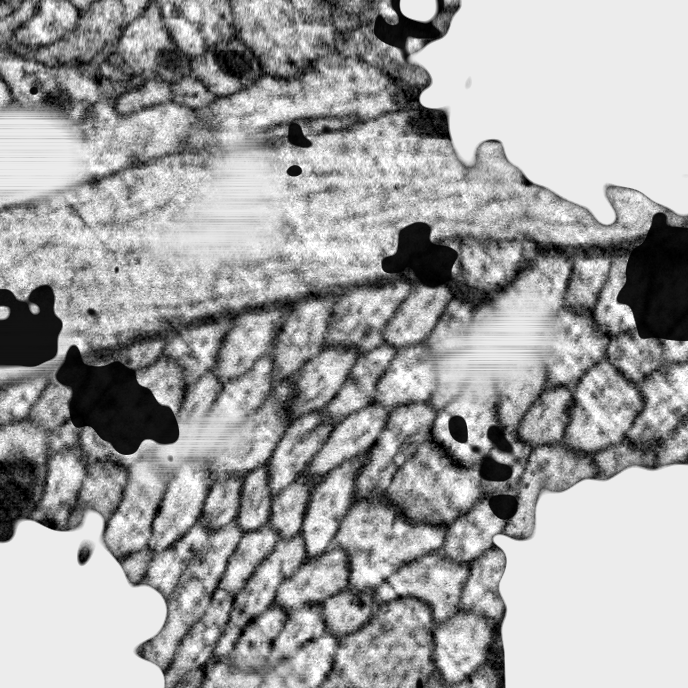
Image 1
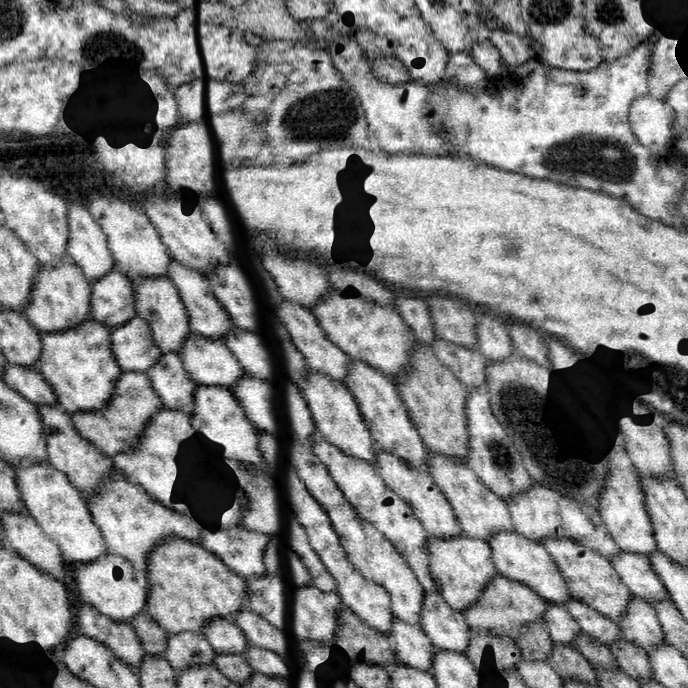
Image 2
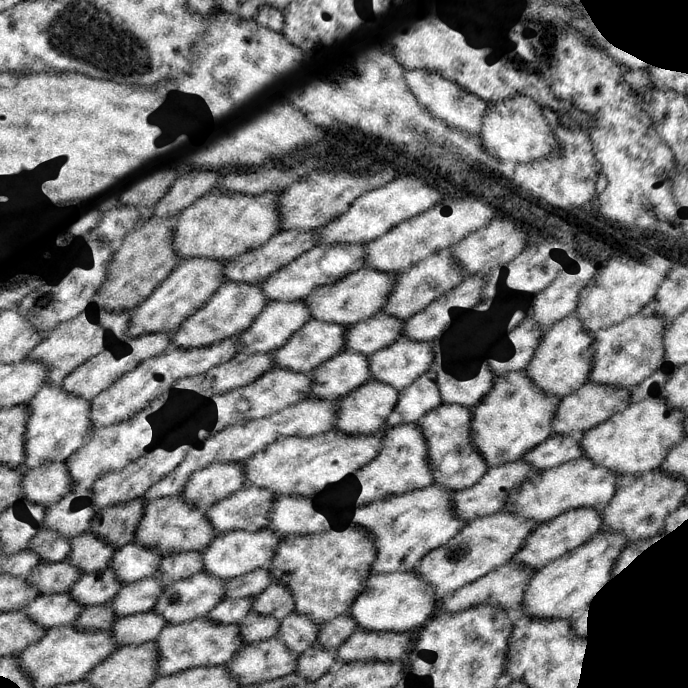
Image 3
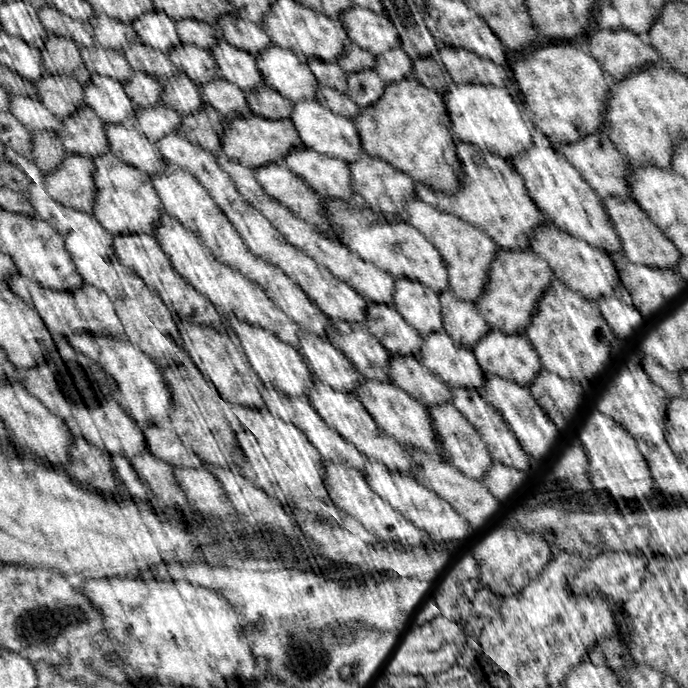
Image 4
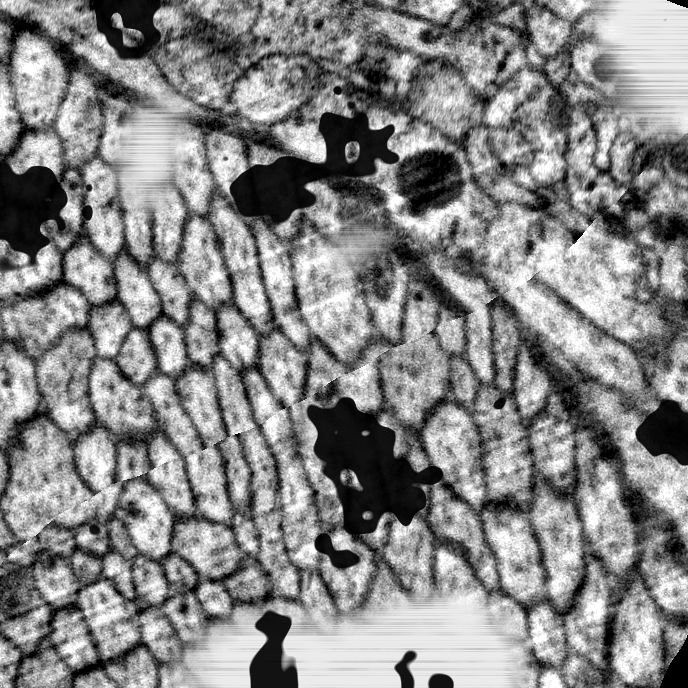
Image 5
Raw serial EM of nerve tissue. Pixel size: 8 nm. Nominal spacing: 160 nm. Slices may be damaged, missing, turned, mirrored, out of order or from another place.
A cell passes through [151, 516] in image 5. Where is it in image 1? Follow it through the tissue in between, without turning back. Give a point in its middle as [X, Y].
[287, 684]

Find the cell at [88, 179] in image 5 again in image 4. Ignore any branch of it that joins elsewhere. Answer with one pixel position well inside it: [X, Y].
[541, 439]

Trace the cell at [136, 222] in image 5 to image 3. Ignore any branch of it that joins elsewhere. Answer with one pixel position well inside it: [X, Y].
[428, 325]

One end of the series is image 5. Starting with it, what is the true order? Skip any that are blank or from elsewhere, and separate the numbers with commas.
5, 4, 3, 2, 1

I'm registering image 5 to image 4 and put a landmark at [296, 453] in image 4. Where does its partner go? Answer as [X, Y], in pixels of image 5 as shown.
[328, 318]

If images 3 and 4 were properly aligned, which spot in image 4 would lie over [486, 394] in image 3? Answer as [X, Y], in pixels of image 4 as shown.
[516, 340]

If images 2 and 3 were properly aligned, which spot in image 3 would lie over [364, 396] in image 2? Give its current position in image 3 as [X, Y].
[170, 302]

